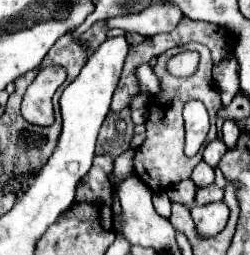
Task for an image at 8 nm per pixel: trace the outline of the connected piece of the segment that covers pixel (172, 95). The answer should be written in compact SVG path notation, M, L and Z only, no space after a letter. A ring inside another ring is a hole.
M188 43L182 47L174 47L157 58L157 65L153 67L153 73L157 75L157 79L161 81L161 91L157 95L151 97L151 103L147 103L147 111L149 117L145 121L145 141L139 149L135 149L135 171L137 177L151 189L151 191L161 191L161 189L169 189L171 185L175 185L175 181L183 181L191 177L191 171L195 169L195 165L201 161L203 155L203 147L199 149L199 153L195 157L187 157L183 153L185 147L185 125L183 125L183 105L187 99L201 99L209 111L211 117L211 131L207 135L205 145L217 137L217 129L215 129L215 117L217 111L223 107L221 103L221 93L217 91L217 87L213 87L213 61L211 61L211 53L209 49L201 43ZM179 49L199 51L201 59L199 59L199 71L195 77L189 79L173 79L167 73L167 61L179 53Z

